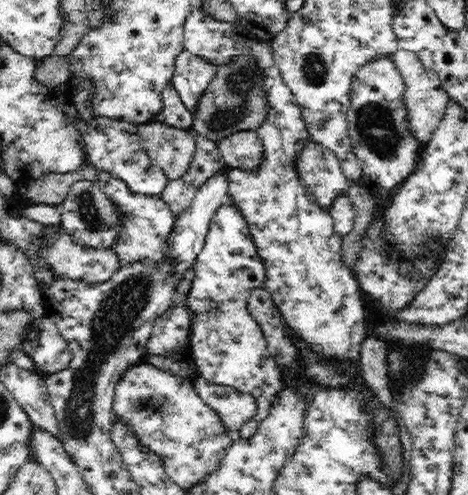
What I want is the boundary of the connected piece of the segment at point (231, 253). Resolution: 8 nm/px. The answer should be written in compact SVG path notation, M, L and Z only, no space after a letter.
M231 195L218 207L211 220L210 231L206 238L204 250L197 257L198 278L193 286L193 304L199 310L206 311L210 307L223 306L220 317L204 317L198 324L196 333L193 334L193 362L198 366L198 375L203 377L212 386L224 386L236 389L244 394L249 394L257 402L256 414L240 424L237 436L241 440L247 440L258 432L260 423L269 416L274 405L281 404L284 397L286 384L282 375L282 370L278 363L274 362L268 343L258 323L248 313L246 300L248 290L252 286L263 286L266 283L266 259L262 258L262 252L258 251L257 240L250 231L249 219L242 212L237 202L233 201Z

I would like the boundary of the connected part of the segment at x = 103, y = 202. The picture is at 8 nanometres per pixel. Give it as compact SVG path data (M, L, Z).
M81 180L71 186L67 199L60 205L61 223L64 224L78 243L94 247L114 247L119 232L119 212L117 206L102 192L98 183Z

